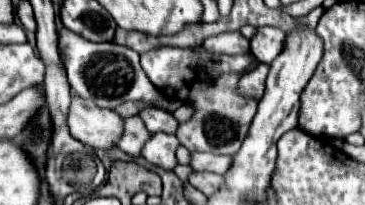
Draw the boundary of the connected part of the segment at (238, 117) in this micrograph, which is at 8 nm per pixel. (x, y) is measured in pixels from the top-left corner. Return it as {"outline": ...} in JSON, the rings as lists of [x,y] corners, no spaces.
{"outline":[[[159,46],[141,54],[141,66],[149,80],[169,98],[177,98],[193,106],[193,116],[187,122],[181,122],[177,128],[177,138],[187,150],[201,150],[211,154],[229,154],[233,156],[241,142],[245,140],[251,120],[257,112],[257,98],[247,98],[237,92],[241,80],[239,72],[227,72],[215,76],[209,70],[195,48],[175,48]]]}

